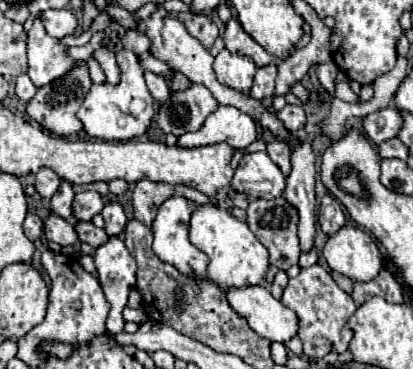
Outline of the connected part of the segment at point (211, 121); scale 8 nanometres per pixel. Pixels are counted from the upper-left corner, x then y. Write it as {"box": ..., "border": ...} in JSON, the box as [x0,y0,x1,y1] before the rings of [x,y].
{"box":[178,105,256,149],"border":[[[218,105],[218,109],[206,117],[204,127],[194,133],[184,133],[178,139],[178,145],[204,147],[224,141],[234,149],[242,149],[248,147],[254,139],[256,139],[256,129],[250,115],[246,115],[236,107]]]}

